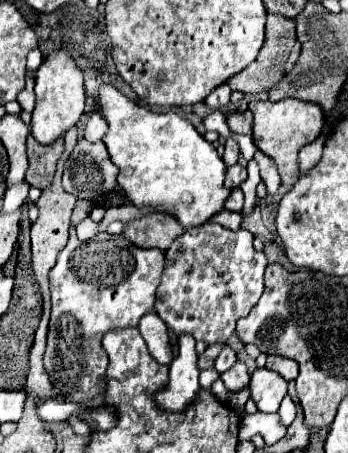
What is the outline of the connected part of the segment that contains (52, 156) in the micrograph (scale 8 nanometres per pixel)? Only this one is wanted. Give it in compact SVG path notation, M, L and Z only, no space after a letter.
M32 135L26 139L28 147L28 171L26 171L26 181L32 187L46 189L52 183L56 163L64 151L64 139L58 137L52 145L40 145Z

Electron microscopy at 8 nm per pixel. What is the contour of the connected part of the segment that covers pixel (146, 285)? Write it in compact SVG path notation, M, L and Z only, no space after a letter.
M100 233L94 241L86 241L82 243L76 235L70 235L68 245L62 249L62 253L58 255L58 261L54 265L54 269L50 271L50 291L52 291L52 317L50 317L50 331L48 331L48 345L46 345L46 353L44 353L44 367L48 369L54 389L62 391L62 397L66 397L66 401L72 403L82 403L88 401L92 397L98 397L104 393L104 369L108 367L108 355L104 353L100 341L104 337L104 333L112 327L136 327L140 317L144 313L148 313L148 309L154 311L154 301L156 301L156 287L160 285L160 273L164 269L164 253L160 249L140 249L136 245L132 245L132 241L128 241L124 235L110 235L110 233Z

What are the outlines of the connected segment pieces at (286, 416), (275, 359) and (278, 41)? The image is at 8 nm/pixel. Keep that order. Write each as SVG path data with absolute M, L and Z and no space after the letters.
M286 397L286 399L282 401L278 415L282 417L282 423L284 423L284 425L290 425L290 423L296 419L296 405L294 405L294 401L292 401L290 397Z
M268 355L268 363L266 367L270 371L276 371L278 375L282 375L286 381L292 381L298 377L298 363L288 359L288 357L278 357L278 355Z
M268 13L264 47L260 49L260 55L256 57L254 63L250 63L244 71L240 71L232 79L228 79L228 85L232 87L232 91L242 91L242 93L266 93L266 91L270 91L284 77L284 65L286 65L286 59L288 59L294 43L296 43L294 19Z

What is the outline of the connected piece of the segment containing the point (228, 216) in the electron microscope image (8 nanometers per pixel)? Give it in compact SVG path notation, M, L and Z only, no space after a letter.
M220 211L220 213L212 215L210 221L214 221L214 223L222 223L226 229L238 231L240 225L242 225L242 215L240 215L240 213L232 213L232 211Z

